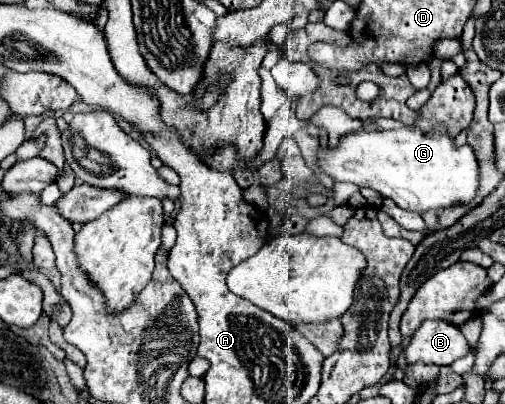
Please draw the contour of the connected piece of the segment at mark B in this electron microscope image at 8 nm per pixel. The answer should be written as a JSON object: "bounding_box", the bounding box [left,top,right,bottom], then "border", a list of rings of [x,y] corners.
{"bounding_box":[406,320,470,364],"border":[[[426,320],[406,348],[406,362],[422,360],[424,364],[452,364],[470,352],[470,344],[460,326],[446,320]]]}

